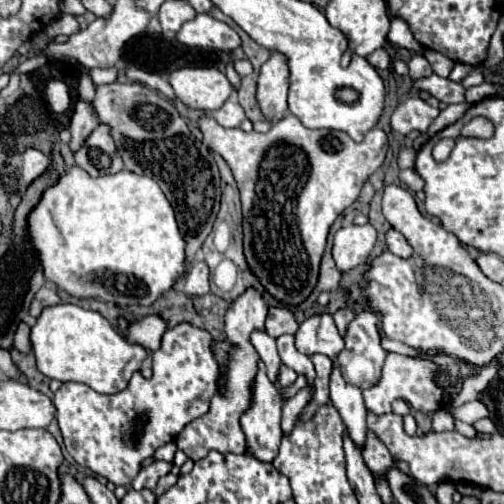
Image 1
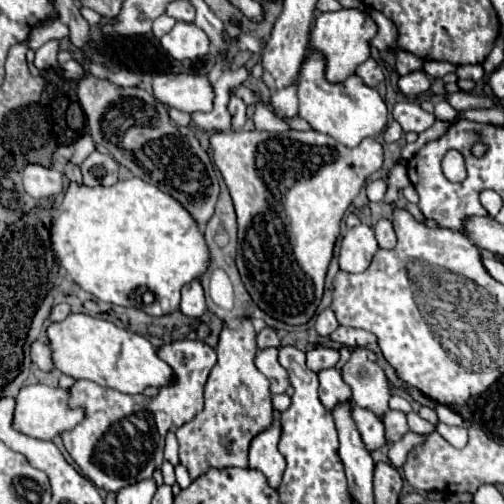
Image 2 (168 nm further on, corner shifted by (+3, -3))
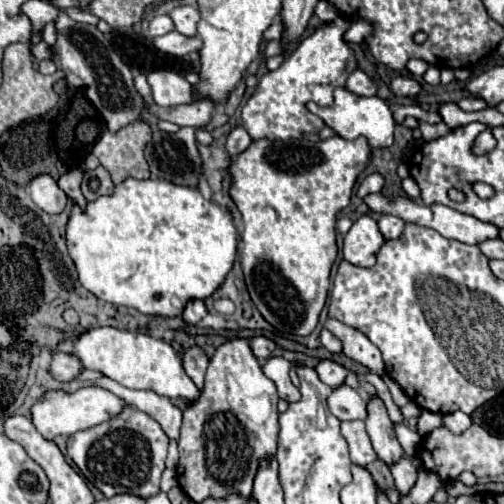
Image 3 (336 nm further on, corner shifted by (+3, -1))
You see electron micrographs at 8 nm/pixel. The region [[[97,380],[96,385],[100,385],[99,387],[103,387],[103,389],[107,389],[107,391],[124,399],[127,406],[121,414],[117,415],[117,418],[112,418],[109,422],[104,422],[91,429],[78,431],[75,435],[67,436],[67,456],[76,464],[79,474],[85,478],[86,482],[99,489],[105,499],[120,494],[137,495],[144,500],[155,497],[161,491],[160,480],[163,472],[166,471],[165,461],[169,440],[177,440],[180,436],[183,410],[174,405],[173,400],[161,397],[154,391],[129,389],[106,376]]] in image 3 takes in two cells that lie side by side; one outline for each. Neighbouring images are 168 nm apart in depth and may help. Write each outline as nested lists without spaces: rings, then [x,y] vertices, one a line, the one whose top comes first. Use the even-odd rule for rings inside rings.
[[[106,376],[97,380],[96,385],[100,385],[99,387],[103,387],[103,389],[107,389],[107,391],[111,391],[114,395],[124,399],[127,406],[136,407],[155,419],[169,440],[179,438],[183,410],[174,405],[173,400],[168,399],[168,397],[161,397],[154,391],[129,389]]]
[[[126,406],[117,418],[112,418],[109,422],[91,429],[78,431],[75,435],[67,436],[67,440],[67,456],[76,464],[79,474],[85,478],[86,482],[99,489],[105,499],[110,499],[114,495],[129,494],[148,500],[161,491],[160,480],[163,472],[166,471],[165,461],[169,438],[161,429],[160,424],[140,409]]]

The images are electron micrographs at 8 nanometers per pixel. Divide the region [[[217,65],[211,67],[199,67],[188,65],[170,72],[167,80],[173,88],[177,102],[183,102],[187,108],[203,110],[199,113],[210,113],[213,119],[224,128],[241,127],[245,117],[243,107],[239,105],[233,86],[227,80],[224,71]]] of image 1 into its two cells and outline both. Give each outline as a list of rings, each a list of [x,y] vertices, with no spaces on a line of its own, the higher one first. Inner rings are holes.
[[[188,65],[170,72],[167,80],[173,88],[177,102],[179,104],[183,102],[187,108],[193,108],[193,110],[203,110],[199,112],[203,114],[221,108],[223,103],[227,101],[227,98],[235,94],[235,91],[229,80],[227,80],[224,71],[221,68],[217,69],[217,65],[211,67],[193,67]]]
[[[236,95],[227,98],[227,101],[223,103],[223,106],[217,110],[210,111],[210,115],[215,121],[224,126],[224,128],[237,128],[241,127],[245,117],[243,107],[239,105]]]

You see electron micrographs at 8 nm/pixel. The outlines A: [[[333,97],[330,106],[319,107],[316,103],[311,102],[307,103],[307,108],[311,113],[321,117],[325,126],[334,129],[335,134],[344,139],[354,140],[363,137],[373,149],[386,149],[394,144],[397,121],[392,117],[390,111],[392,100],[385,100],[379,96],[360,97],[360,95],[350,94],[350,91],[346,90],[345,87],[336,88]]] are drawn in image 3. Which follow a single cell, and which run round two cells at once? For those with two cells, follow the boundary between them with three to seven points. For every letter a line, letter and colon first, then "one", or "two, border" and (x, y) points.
A: one

